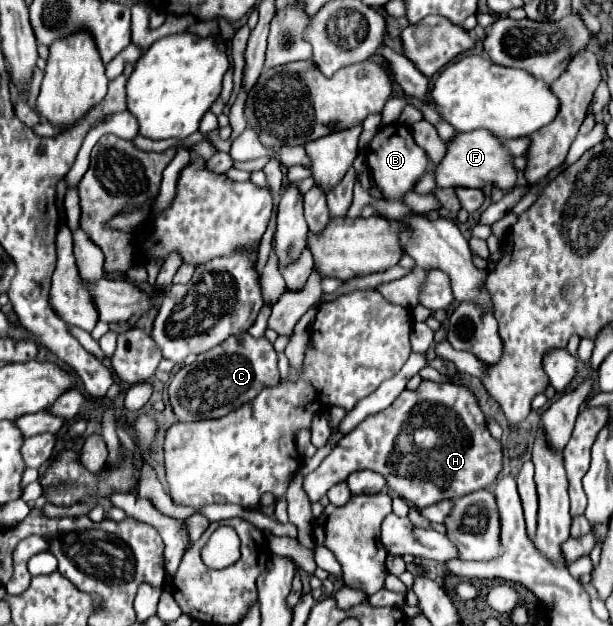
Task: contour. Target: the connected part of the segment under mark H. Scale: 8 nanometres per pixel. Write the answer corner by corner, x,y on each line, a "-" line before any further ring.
423,380
417,390
403,390
389,408
367,416
355,430
351,430
321,462
321,466
305,476
305,492
309,494
311,502
317,502
331,486
345,482
349,474
357,470
373,470
387,480
387,486
399,498
411,502
417,510
423,510
431,504
457,500
469,492
495,484
501,468
503,444
489,434
485,426
485,414
481,412
477,398
469,392
469,388
461,384
437,384

